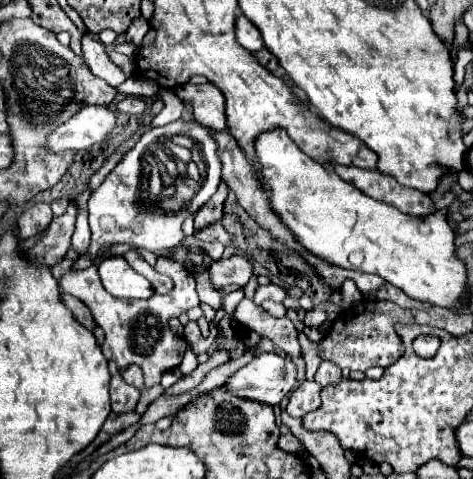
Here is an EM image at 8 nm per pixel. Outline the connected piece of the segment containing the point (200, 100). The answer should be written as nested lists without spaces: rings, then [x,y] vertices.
[[[211,82],[199,86],[191,86],[191,84],[177,86],[175,94],[185,104],[193,104],[193,114],[199,124],[211,130],[227,130],[223,92],[219,92],[219,88],[215,88]]]

